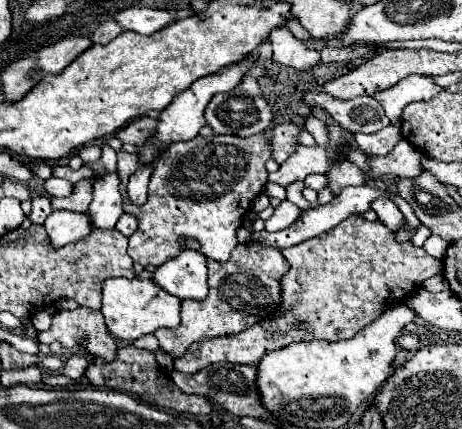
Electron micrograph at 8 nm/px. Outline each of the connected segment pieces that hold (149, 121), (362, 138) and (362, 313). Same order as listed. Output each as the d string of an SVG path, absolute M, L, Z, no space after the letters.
M143 116L141 120L133 120L129 126L125 126L123 130L119 130L115 136L125 142L125 144L133 144L133 146L141 146L155 130L157 120L151 116Z
M389 124L387 128L379 130L375 134L355 134L355 140L365 154L385 156L401 140L401 134L399 134L399 126Z
M359 214L345 218L333 230L329 230L313 240L305 240L297 246L285 248L283 256L291 264L291 270L281 280L281 286L283 286L281 310L273 318L253 324L245 332L239 332L239 336L213 338L213 340L193 344L185 356L181 356L173 362L173 368L177 372L197 374L197 370L201 370L209 364L215 364L215 362L259 364L259 360L265 352L281 350L293 342L311 342L311 340L339 342L339 340L353 338L359 330L363 330L367 324L371 324L375 318L379 318L383 314L385 304L401 302L405 296L409 296L417 288L421 288L423 280L439 274L441 266L443 266L441 260L429 256L423 248L413 246L413 242L397 242L393 232L389 228L385 228L381 222L367 222Z

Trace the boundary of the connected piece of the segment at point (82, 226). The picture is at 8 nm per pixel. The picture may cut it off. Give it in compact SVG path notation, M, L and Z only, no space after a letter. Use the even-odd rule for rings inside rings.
M53 210L45 220L45 230L51 238L51 244L55 248L61 248L69 242L83 240L91 228L89 228L89 214L81 212L65 212L65 210Z

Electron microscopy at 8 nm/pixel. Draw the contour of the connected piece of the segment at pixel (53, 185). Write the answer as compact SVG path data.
M49 178L49 180L45 180L43 188L45 188L45 192L47 192L51 198L55 198L55 196L69 196L69 194L73 192L73 184L67 182L67 180L59 180L59 178Z

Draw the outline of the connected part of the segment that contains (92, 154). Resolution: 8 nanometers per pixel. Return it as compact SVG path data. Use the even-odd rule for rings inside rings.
M87 144L87 146L81 148L79 156L81 156L83 162L95 162L95 160L99 160L99 156L101 156L101 148L99 148L97 144Z

